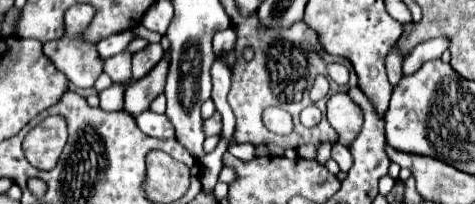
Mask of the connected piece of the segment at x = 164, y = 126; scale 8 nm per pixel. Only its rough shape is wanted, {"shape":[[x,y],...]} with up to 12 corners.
{"shape":[[153,111],[135,115],[147,135],[173,139],[173,125],[165,115]]}

